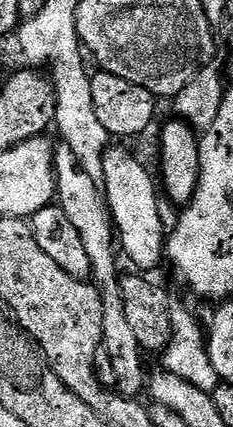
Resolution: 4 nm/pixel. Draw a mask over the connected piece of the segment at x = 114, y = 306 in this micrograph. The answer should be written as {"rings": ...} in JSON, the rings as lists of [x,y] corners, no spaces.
{"rings":[[[66,145],[60,146],[55,152],[55,189],[57,192],[58,206],[62,207],[63,212],[69,221],[77,228],[77,233],[81,233],[81,241],[85,244],[85,253],[89,253],[89,265],[91,266],[91,279],[97,284],[104,305],[104,333],[102,346],[109,349],[109,357],[113,360],[113,373],[117,373],[119,382],[117,391],[126,397],[139,397],[149,383],[149,371],[143,368],[143,358],[145,352],[137,341],[137,336],[133,333],[133,328],[129,326],[129,317],[125,313],[123,304],[123,285],[121,282],[121,272],[119,273],[119,263],[115,260],[117,255],[117,235],[113,230],[113,216],[105,202],[104,192],[101,190],[97,179],[83,171],[82,165],[77,157]]]}

